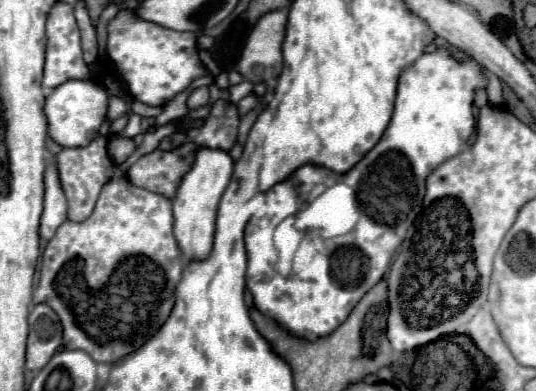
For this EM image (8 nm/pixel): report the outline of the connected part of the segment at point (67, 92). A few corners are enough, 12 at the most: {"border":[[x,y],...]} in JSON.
{"border":[[91,80],[53,88],[49,136],[87,146],[107,116],[107,90]]}

